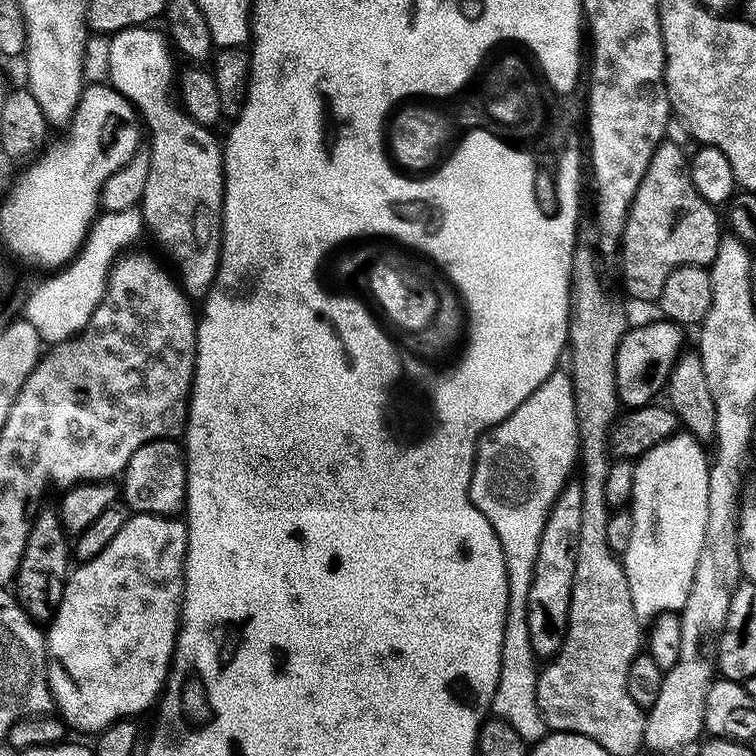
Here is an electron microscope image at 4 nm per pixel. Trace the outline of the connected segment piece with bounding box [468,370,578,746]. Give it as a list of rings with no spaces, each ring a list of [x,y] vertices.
[[[557,370],[546,378],[546,382],[542,382],[542,386],[538,386],[538,390],[534,390],[534,394],[530,394],[530,398],[526,398],[526,402],[522,402],[522,406],[518,406],[518,410],[511,412],[507,418],[502,422],[498,422],[493,428],[488,429],[477,440],[476,461],[472,464],[472,477],[470,478],[468,497],[472,499],[472,504],[475,508],[490,522],[490,526],[502,546],[502,558],[506,562],[506,578],[508,579],[508,605],[506,606],[506,622],[504,623],[504,637],[502,638],[500,677],[498,678],[496,693],[492,699],[491,711],[499,719],[510,722],[510,726],[514,726],[514,730],[518,730],[518,734],[523,738],[525,744],[529,746],[538,743],[543,736],[547,736],[550,729],[536,701],[536,682],[538,679],[538,664],[536,668],[536,663],[538,663],[538,657],[530,642],[530,628],[528,626],[528,615],[526,614],[526,594],[530,594],[530,582],[534,582],[534,562],[538,562],[538,542],[542,538],[542,530],[546,526],[552,507],[560,496],[560,491],[564,489],[565,484],[569,483],[571,477],[568,475],[572,472],[572,459],[576,456],[576,444],[578,445],[578,417],[576,415],[576,393],[572,377],[567,371]]]

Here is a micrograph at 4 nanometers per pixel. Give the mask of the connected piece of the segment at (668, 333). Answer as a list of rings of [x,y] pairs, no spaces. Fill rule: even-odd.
[[[656,318],[653,324],[641,328],[629,327],[616,355],[616,390],[621,405],[629,409],[651,405],[657,398],[656,391],[665,387],[668,375],[682,355],[685,329],[672,320]]]

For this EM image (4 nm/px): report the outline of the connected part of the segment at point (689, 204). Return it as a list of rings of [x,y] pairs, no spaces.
[[[661,142],[654,150],[654,154],[650,158],[650,162],[646,166],[646,170],[642,174],[642,180],[638,182],[638,188],[632,199],[632,205],[628,207],[628,219],[624,221],[624,231],[619,237],[620,243],[620,268],[624,271],[624,288],[636,300],[652,300],[652,302],[659,301],[662,294],[662,286],[666,286],[666,278],[670,278],[672,271],[678,266],[690,266],[691,264],[698,264],[701,266],[711,265],[712,259],[718,254],[720,249],[720,242],[722,239],[722,216],[719,211],[710,203],[706,202],[706,198],[702,198],[698,194],[698,190],[694,186],[694,182],[688,173],[688,165],[690,163],[689,157],[684,156],[684,152],[676,144],[668,144],[669,142]]]

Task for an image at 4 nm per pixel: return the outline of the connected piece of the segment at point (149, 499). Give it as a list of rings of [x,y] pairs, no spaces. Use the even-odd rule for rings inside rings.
[[[175,439],[151,440],[146,446],[138,446],[124,468],[122,481],[122,500],[124,498],[129,509],[141,516],[162,516],[172,518],[176,512],[185,507],[188,490],[188,466],[186,452],[183,447],[176,445]]]

